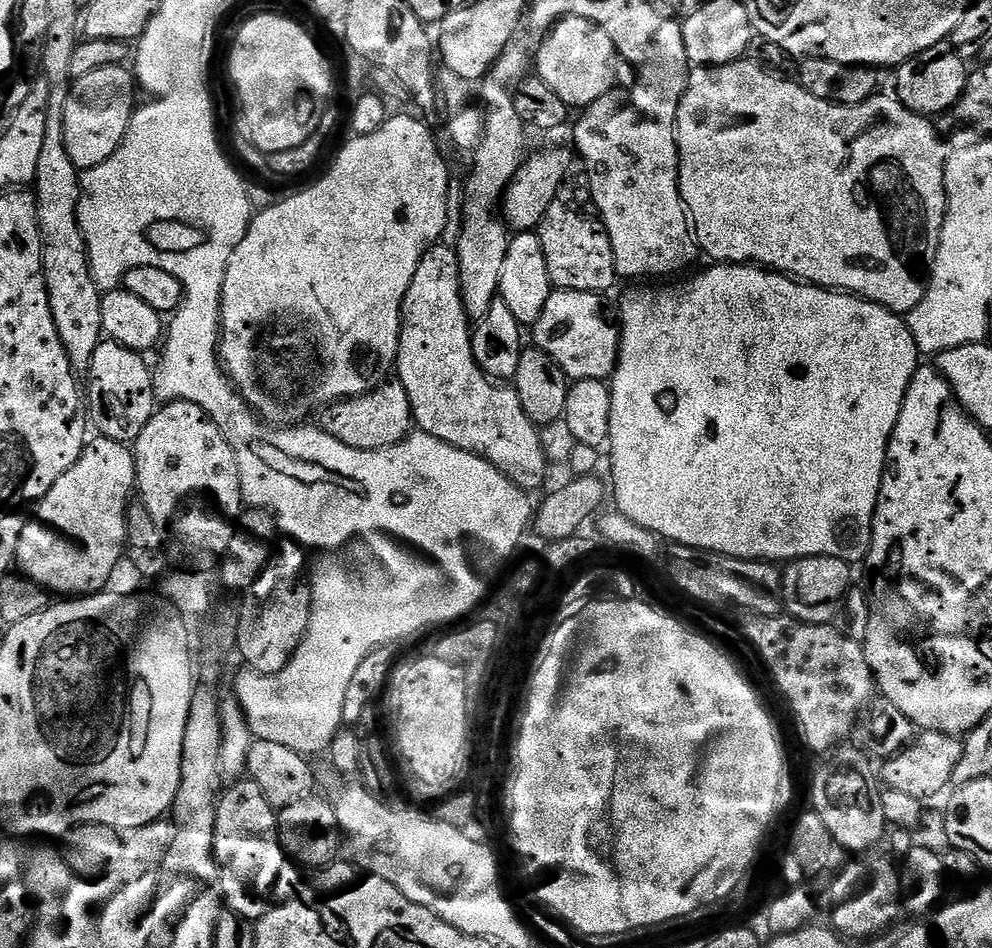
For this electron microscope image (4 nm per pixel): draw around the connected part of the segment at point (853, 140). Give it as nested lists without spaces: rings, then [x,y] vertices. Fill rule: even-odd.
[[[748,58],[735,60],[732,64],[717,64],[715,66],[696,66],[688,73],[688,85],[682,94],[682,102],[678,106],[678,118],[676,119],[676,145],[680,151],[680,197],[690,221],[690,227],[694,233],[694,239],[699,251],[709,256],[709,261],[722,264],[750,264],[763,266],[773,272],[779,272],[785,276],[793,277],[806,284],[814,284],[817,288],[831,288],[837,292],[847,292],[853,296],[860,296],[863,300],[874,302],[878,306],[888,308],[897,314],[907,314],[922,302],[922,298],[928,289],[928,278],[933,262],[936,261],[936,248],[940,244],[940,235],[944,225],[944,215],[948,213],[948,199],[946,198],[946,186],[944,185],[944,163],[948,157],[948,145],[945,137],[940,137],[940,132],[935,128],[933,121],[926,116],[919,116],[916,112],[900,103],[891,95],[877,94],[861,104],[831,104],[828,100],[814,98],[814,94],[802,90],[802,86],[795,79],[783,80],[756,64],[751,64]]]

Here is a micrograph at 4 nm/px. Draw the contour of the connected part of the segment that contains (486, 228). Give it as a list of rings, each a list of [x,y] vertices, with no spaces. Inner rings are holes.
[[[512,48],[493,66],[492,80],[485,79],[479,85],[481,88],[478,88],[478,96],[496,112],[487,113],[484,135],[474,149],[476,165],[473,166],[472,173],[468,176],[468,185],[464,188],[464,229],[460,232],[460,241],[455,241],[454,244],[460,263],[464,308],[472,322],[486,318],[486,310],[490,310],[500,291],[502,262],[506,262],[510,232],[503,219],[498,218],[498,205],[508,189],[508,183],[516,176],[524,160],[522,150],[526,128],[517,107],[514,106],[513,98],[516,85],[529,73],[531,64],[530,56],[528,58],[524,51]]]

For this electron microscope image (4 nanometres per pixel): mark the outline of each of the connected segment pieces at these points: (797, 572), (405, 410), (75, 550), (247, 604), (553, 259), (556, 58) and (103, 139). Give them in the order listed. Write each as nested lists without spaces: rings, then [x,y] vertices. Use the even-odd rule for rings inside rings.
[[[803,556],[797,560],[787,561],[782,568],[782,590],[780,591],[784,595],[783,611],[807,624],[832,624],[835,616],[845,607],[846,597],[853,583],[851,582],[852,572],[848,568],[851,568],[849,561],[829,556]]]
[[[396,378],[380,384],[364,396],[351,396],[348,400],[331,405],[328,414],[329,416],[322,421],[324,431],[346,442],[346,446],[354,446],[358,450],[392,448],[411,436],[414,431],[412,407],[406,394],[406,386],[402,386]]]
[[[97,435],[95,438],[89,439],[84,446],[84,453],[78,458],[78,462],[74,466],[70,466],[70,470],[66,470],[66,474],[62,474],[62,478],[58,478],[58,482],[54,482],[54,486],[50,486],[50,494],[46,494],[46,498],[42,498],[38,507],[35,509],[35,518],[29,519],[28,525],[22,530],[22,538],[18,538],[18,550],[16,551],[16,564],[19,571],[28,579],[33,580],[40,587],[48,589],[49,593],[64,592],[65,597],[79,598],[85,594],[95,594],[103,592],[109,587],[108,584],[112,580],[112,575],[116,572],[116,567],[120,564],[120,559],[125,559],[126,549],[128,548],[128,506],[130,497],[136,488],[136,457],[133,449],[129,445],[111,440],[105,436]]]
[[[284,538],[279,544],[269,556],[268,565],[260,571],[260,577],[243,597],[244,604],[239,605],[238,656],[249,669],[262,675],[276,675],[290,663],[311,620],[309,557],[295,540]]]
[[[557,202],[550,206],[550,210],[546,210],[546,214],[542,218],[538,235],[542,242],[542,250],[546,254],[546,270],[552,279],[552,287],[556,290],[566,292],[595,292],[597,294],[608,294],[612,287],[618,281],[618,273],[616,271],[616,263],[614,262],[614,250],[610,246],[610,238],[608,231],[599,219],[583,216],[580,212],[575,212],[568,204]]]
[[[565,16],[547,29],[545,36],[540,54],[534,58],[534,72],[569,109],[586,109],[616,88],[618,50],[606,30],[586,18]]]
[[[106,66],[102,70],[94,70],[94,74],[86,74],[86,78],[73,83],[64,111],[64,133],[66,154],[70,154],[76,168],[93,168],[114,155],[126,138],[132,116],[137,110],[136,96],[138,81],[124,66]]]

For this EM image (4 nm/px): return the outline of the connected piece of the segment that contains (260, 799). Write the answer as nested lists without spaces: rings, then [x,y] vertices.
[[[243,778],[232,789],[221,795],[216,806],[216,833],[214,850],[216,865],[220,868],[220,895],[227,911],[237,912],[243,920],[258,921],[268,913],[274,900],[276,879],[286,863],[286,853],[278,839],[278,812],[266,802],[262,786],[250,778]]]

